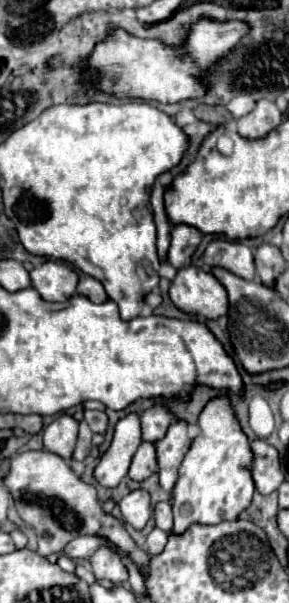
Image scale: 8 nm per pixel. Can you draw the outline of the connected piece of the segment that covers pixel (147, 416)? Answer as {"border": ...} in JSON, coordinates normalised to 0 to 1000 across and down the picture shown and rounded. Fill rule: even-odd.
{"border":[[[540,670],[540,673],[512,677],[484,690],[491,730],[498,733],[519,733],[519,736],[547,733],[554,726],[567,726],[567,720],[574,720],[574,713],[581,713],[588,703],[595,703],[595,687],[567,673]]]}

